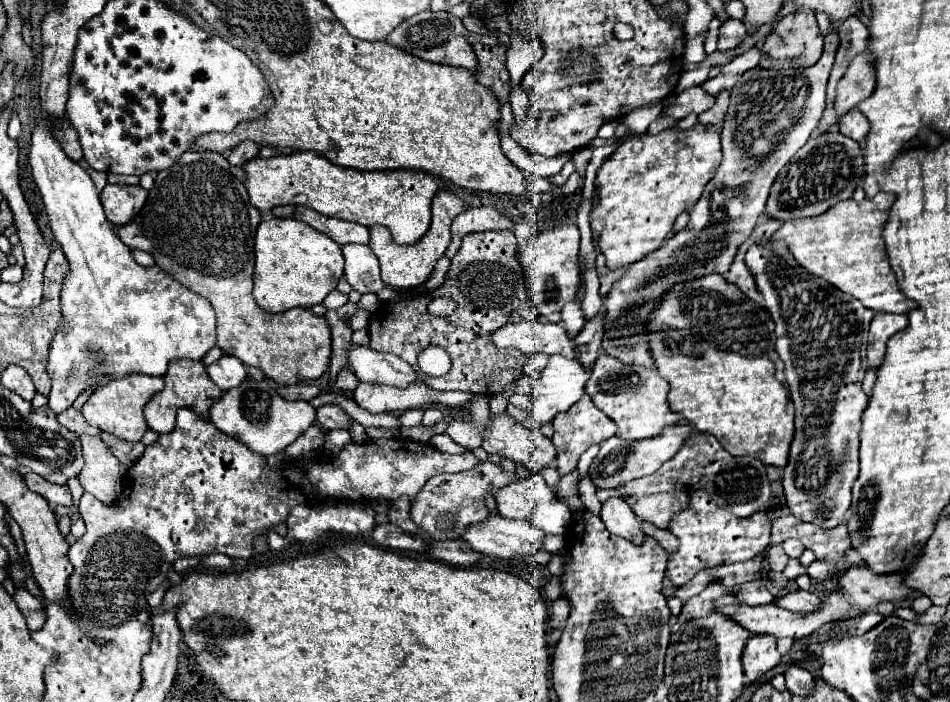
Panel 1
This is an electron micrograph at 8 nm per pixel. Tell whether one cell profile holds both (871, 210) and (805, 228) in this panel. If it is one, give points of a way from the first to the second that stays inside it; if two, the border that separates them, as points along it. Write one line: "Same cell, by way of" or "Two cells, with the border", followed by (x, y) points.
Same cell, by way of (863, 210)

